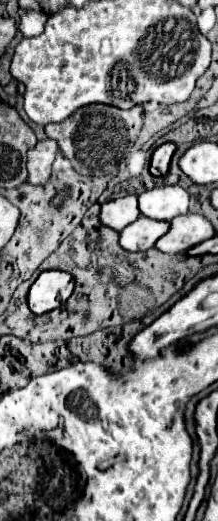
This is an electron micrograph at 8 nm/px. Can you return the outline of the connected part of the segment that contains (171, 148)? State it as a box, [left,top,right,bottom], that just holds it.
[150,143,176,177]

